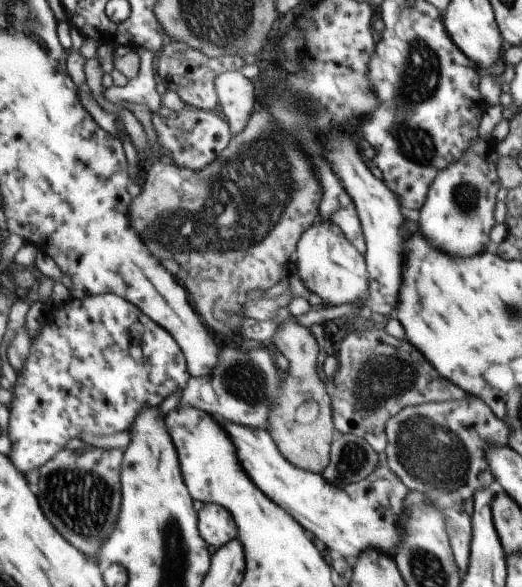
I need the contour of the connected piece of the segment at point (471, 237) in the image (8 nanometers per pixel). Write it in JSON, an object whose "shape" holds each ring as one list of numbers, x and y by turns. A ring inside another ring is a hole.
{"shape":[[480,137,472,139,468,145,468,151,460,157,460,163,452,163,444,171,436,175,436,179,430,185,428,197,424,201,424,207,420,209,418,221,420,233,436,245,440,251,448,253,450,257,468,259,472,255,480,255,490,247,490,231,494,229,494,203,496,203,496,191,502,185,500,179,496,179,494,171,494,159,496,159,496,143,486,143]]}

